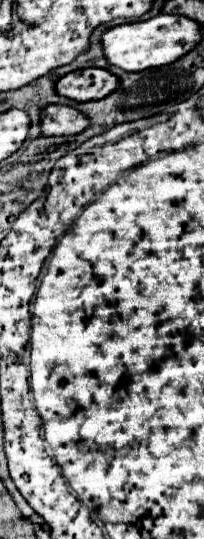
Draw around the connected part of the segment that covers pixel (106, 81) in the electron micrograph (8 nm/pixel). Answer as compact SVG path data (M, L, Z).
M82 68L62 76L56 82L56 90L60 96L66 96L76 102L102 100L120 88L118 76L110 70L102 68Z

